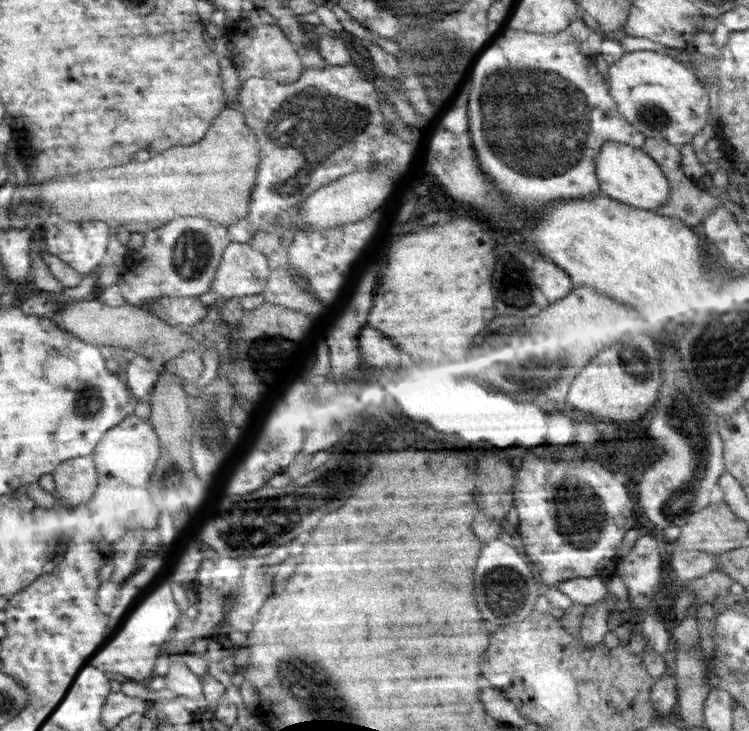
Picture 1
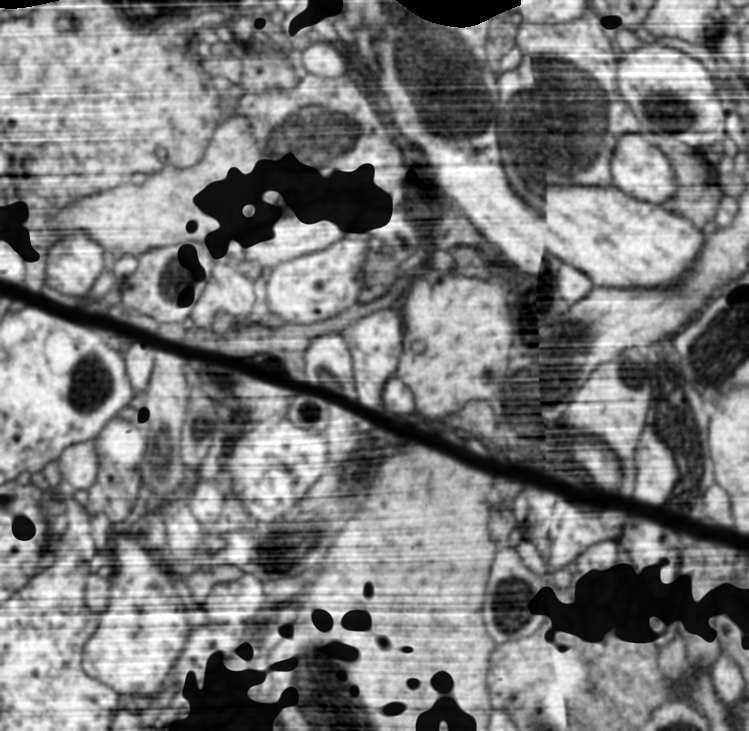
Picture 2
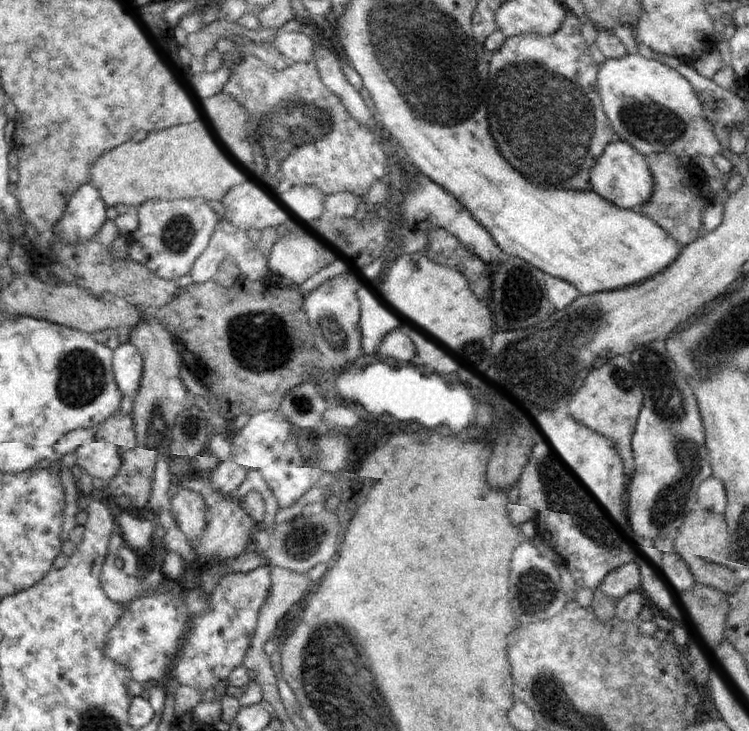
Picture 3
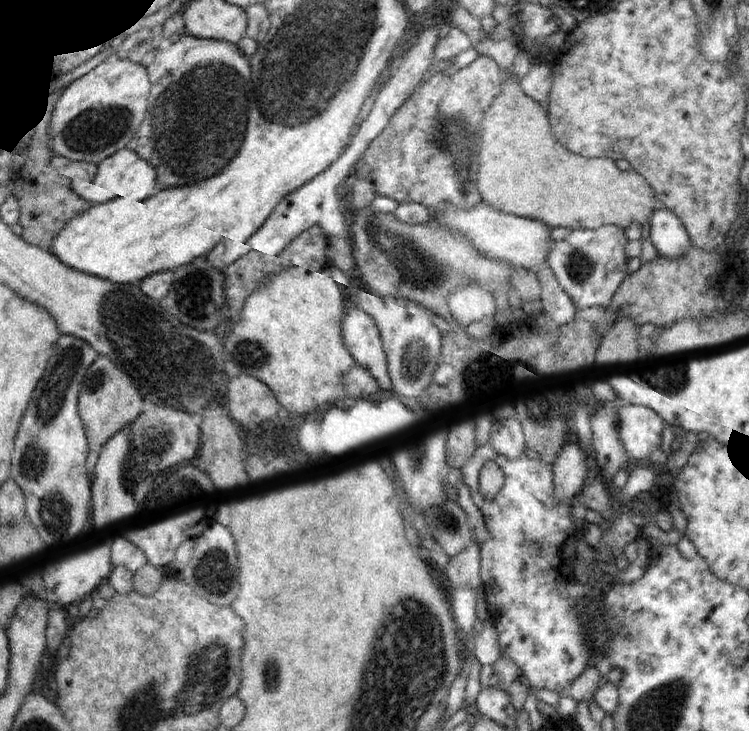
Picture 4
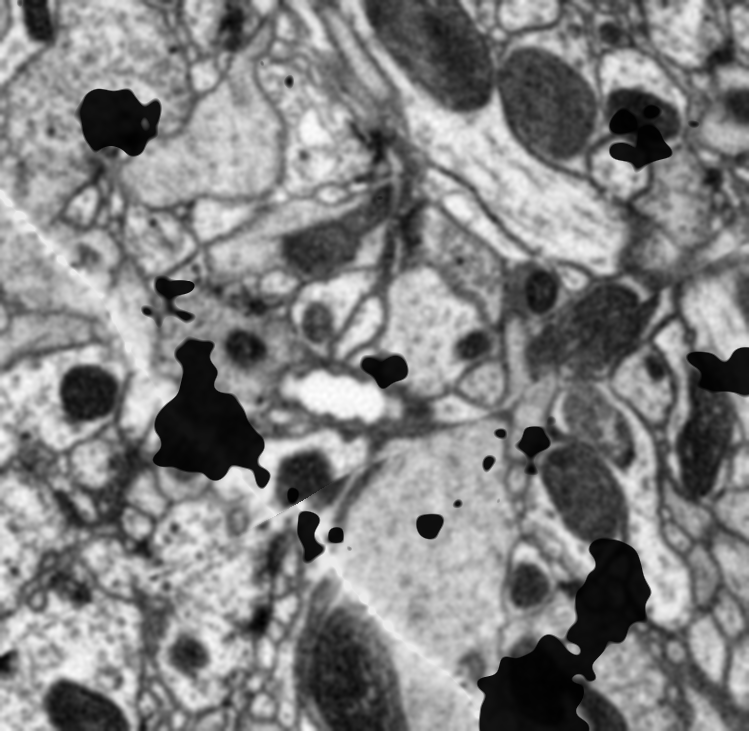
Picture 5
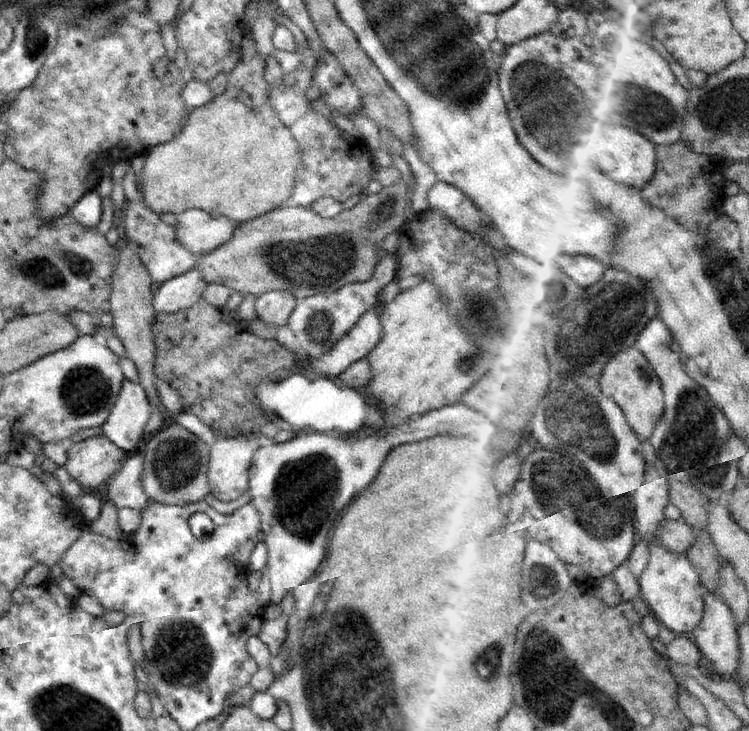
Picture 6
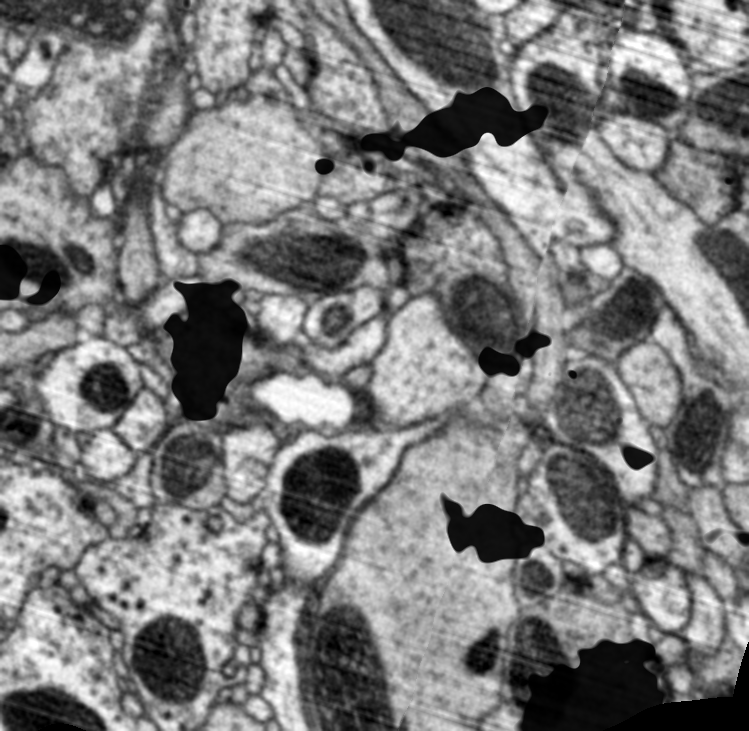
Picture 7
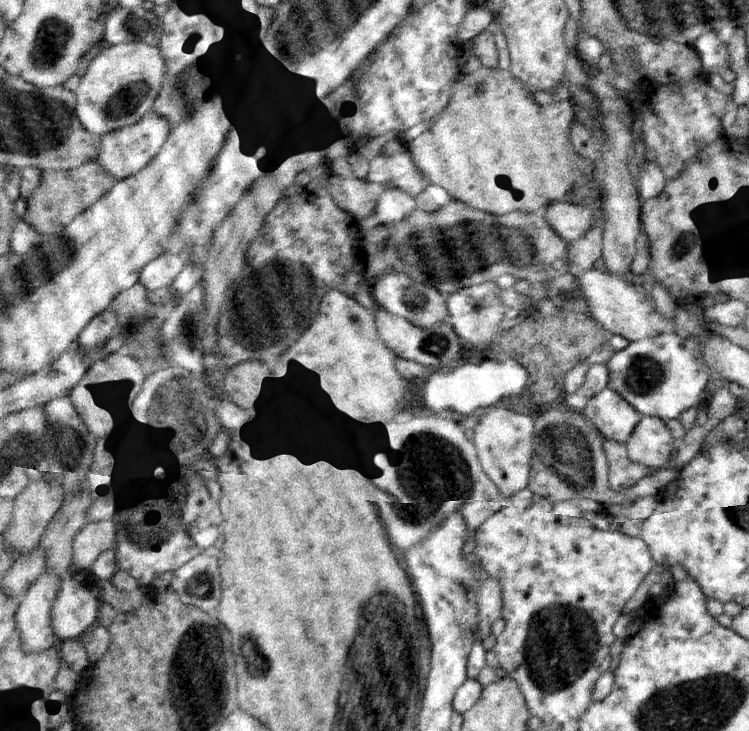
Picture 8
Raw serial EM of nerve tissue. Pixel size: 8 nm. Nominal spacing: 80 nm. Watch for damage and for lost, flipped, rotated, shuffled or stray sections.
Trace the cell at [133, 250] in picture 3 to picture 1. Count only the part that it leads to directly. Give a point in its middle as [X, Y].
[179, 260]

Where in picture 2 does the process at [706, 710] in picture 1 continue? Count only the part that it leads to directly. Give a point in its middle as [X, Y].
[726, 676]

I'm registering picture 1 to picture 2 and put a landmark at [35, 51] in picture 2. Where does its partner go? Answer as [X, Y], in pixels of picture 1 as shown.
[34, 29]

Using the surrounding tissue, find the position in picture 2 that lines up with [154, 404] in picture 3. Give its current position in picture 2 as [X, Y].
[165, 412]

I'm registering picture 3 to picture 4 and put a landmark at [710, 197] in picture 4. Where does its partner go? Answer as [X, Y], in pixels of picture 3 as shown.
[47, 172]

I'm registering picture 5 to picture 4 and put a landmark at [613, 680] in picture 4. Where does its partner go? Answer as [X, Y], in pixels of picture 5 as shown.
[138, 693]

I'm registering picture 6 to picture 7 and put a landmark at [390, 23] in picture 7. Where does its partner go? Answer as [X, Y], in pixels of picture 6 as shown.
[379, 24]

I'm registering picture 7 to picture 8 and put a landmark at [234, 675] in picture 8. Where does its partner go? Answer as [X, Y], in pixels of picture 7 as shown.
[506, 664]

